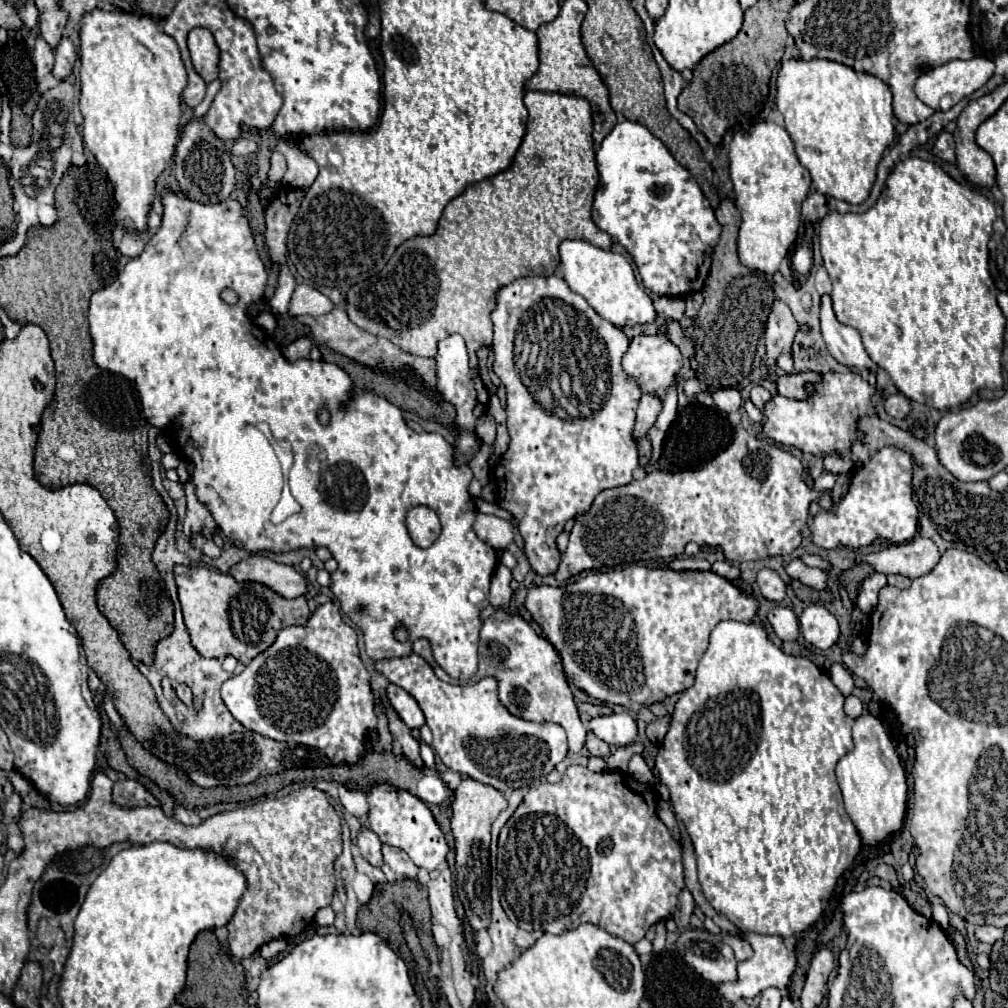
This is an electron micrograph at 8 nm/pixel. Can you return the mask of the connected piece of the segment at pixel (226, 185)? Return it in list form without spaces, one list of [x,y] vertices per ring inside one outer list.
[[[192,118],[182,132],[182,138],[176,146],[176,158],[174,158],[174,176],[182,190],[182,194],[190,200],[198,200],[202,204],[218,204],[226,200],[236,184],[236,166],[230,160],[230,152],[224,148],[224,140],[220,140],[210,126],[204,122],[204,118]]]

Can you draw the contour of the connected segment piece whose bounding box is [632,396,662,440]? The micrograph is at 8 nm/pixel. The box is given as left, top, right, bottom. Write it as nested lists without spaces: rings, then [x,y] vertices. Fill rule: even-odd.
[[[642,396],[640,398],[640,406],[636,412],[636,424],[632,430],[632,436],[636,440],[640,440],[644,436],[644,432],[650,430],[650,426],[656,422],[656,416],[660,414],[662,404],[660,400],[652,400],[652,396]]]

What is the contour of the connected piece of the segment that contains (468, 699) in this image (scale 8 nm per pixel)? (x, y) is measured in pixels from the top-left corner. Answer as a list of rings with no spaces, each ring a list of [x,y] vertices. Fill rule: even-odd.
[[[416,654],[378,660],[376,670],[416,698],[434,734],[432,746],[448,768],[466,772],[474,780],[494,786],[500,792],[532,786],[532,782],[548,776],[568,754],[564,728],[558,724],[532,724],[512,716],[498,700],[498,684],[494,678],[452,686],[442,682],[428,662]]]

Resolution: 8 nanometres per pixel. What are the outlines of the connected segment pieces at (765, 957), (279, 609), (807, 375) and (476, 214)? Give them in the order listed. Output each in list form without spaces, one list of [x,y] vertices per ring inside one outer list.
[[[742,930],[742,936],[748,938],[750,946],[754,948],[754,956],[744,962],[738,962],[738,978],[734,982],[726,982],[718,986],[718,992],[722,994],[722,998],[730,1004],[736,1004],[740,998],[754,998],[770,986],[786,992],[786,986],[790,984],[790,976],[794,974],[794,968],[796,968],[794,950],[790,950],[784,944],[784,940],[778,936],[760,936],[760,934],[746,932],[746,930]]]
[[[176,566],[174,578],[192,646],[204,658],[234,656],[242,664],[248,664],[252,658],[274,644],[282,628],[304,626],[310,618],[304,596],[286,600],[264,584],[238,584],[230,574],[220,574],[204,566]]]
[[[796,372],[796,374],[782,374],[776,378],[776,388],[778,394],[782,396],[792,396],[792,398],[804,398],[808,396],[804,384],[806,382],[816,382],[820,376],[816,372]]]
[[[526,92],[524,104],[528,108],[528,122],[524,140],[508,170],[486,178],[482,182],[466,186],[466,190],[448,202],[438,228],[432,236],[414,236],[400,244],[386,266],[368,282],[362,280],[346,292],[348,318],[362,330],[388,338],[400,350],[414,354],[410,360],[418,378],[428,386],[436,386],[434,360],[420,356],[434,356],[436,344],[444,336],[460,334],[466,340],[472,366],[478,364],[476,350],[492,344],[492,320],[490,312],[496,308],[496,292],[518,280],[520,276],[538,274],[550,276],[560,264],[558,246],[568,238],[586,240],[598,248],[610,248],[612,238],[602,232],[590,216],[592,198],[598,184],[594,140],[592,140],[592,112],[590,102],[578,96],[550,94],[550,92]]]

